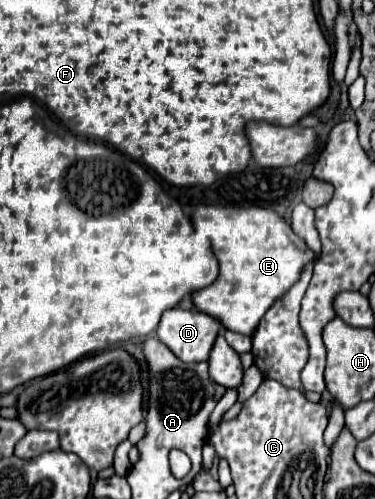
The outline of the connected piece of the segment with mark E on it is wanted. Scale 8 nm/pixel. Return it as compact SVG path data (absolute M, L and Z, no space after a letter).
M186 204L185 214L193 219L195 231L211 241L213 255L219 261L217 279L209 287L191 293L193 305L217 317L225 329L251 337L273 301L299 279L301 267L317 259L315 253L271 209Z

